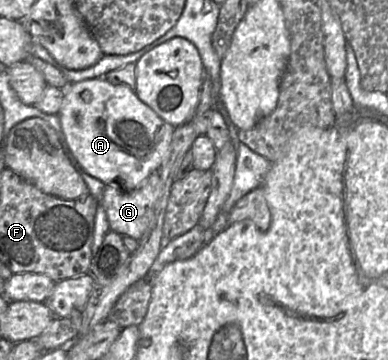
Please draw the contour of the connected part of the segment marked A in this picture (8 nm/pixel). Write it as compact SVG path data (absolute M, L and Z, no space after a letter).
M99 77L69 83L63 89L63 94L64 98L58 116L60 119L64 140L70 152L86 173L103 182L105 185L116 185L122 191L131 191L140 186L152 172L159 170L165 156L169 151L170 142L175 127L162 120L148 105L143 103L137 97L134 90L126 85L112 84L106 81L104 78Z

